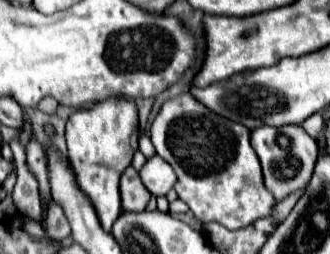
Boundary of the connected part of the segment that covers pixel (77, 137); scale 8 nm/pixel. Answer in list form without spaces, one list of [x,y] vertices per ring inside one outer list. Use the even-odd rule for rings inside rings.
[[[107,98],[89,110],[77,110],[67,122],[67,160],[75,182],[81,192],[93,204],[97,218],[105,232],[111,232],[113,222],[121,214],[119,198],[119,178],[131,164],[133,152],[137,148],[137,108],[125,98]]]

